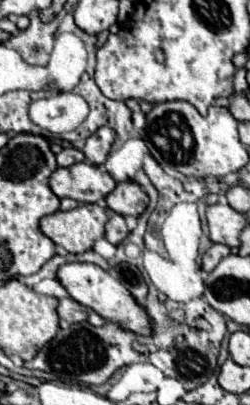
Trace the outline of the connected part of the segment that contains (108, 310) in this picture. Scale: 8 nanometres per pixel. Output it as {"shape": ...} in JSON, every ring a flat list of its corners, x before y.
{"shape":[[65,263,59,267,59,273,57,273,57,279,59,283,69,291,69,295,93,309,97,315,101,315,105,321,113,321,117,323,121,329,125,331,133,331,137,335,153,335,153,319,149,317,147,309,135,301,135,297,131,295,131,291,119,283,119,279,111,277,107,271,103,271,101,267,93,265,93,263]]}

